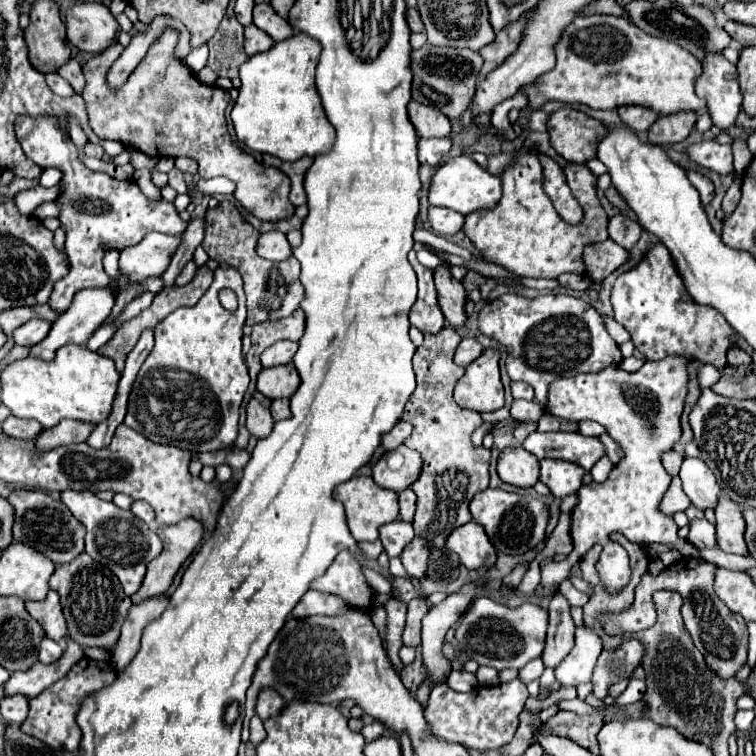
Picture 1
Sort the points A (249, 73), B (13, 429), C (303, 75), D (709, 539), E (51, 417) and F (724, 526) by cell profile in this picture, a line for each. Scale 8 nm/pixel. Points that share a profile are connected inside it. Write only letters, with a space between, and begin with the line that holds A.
A C
B
D
E
F

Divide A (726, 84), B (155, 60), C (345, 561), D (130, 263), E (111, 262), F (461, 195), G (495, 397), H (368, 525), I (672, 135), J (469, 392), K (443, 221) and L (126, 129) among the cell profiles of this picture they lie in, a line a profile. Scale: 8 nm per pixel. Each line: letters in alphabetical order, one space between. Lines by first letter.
A
B L
C
D
E
F
G J
H
I
K

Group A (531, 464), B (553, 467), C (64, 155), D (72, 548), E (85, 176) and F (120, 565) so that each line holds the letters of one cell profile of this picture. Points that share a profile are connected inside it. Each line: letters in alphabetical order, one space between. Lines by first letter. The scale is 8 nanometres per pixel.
A
B
C E
D
F

